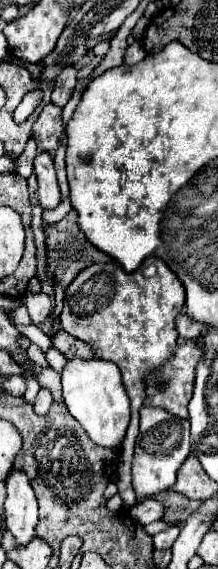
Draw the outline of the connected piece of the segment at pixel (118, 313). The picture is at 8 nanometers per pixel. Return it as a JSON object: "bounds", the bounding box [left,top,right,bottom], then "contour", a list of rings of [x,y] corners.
{"bounds":[60,257,186,505],"contour":[[[146,257],[134,273],[126,273],[118,263],[90,265],[82,269],[74,283],[66,289],[64,309],[60,315],[60,325],[66,333],[90,343],[96,351],[96,357],[112,361],[122,373],[122,383],[126,385],[132,421],[124,439],[122,463],[116,473],[118,493],[126,505],[134,505],[134,491],[130,487],[130,463],[134,455],[134,443],[138,435],[138,411],[144,405],[146,393],[140,383],[146,371],[160,367],[176,347],[176,315],[182,311],[186,301],[186,291],[180,279],[162,263],[158,257]]]}

